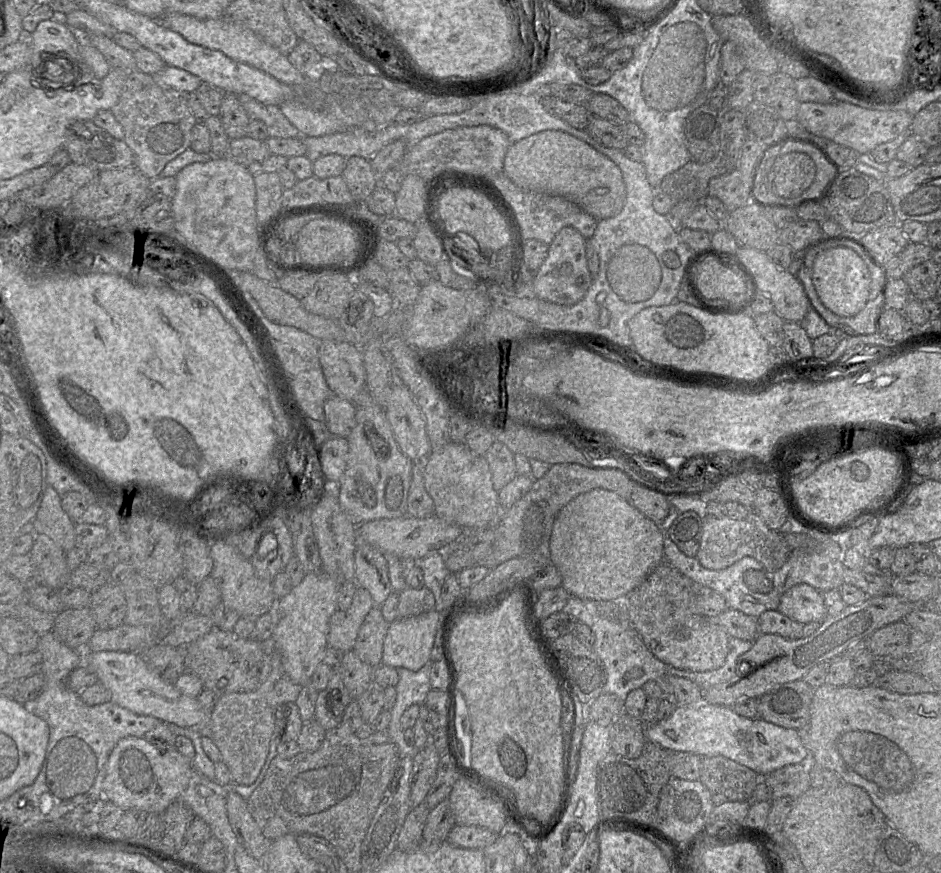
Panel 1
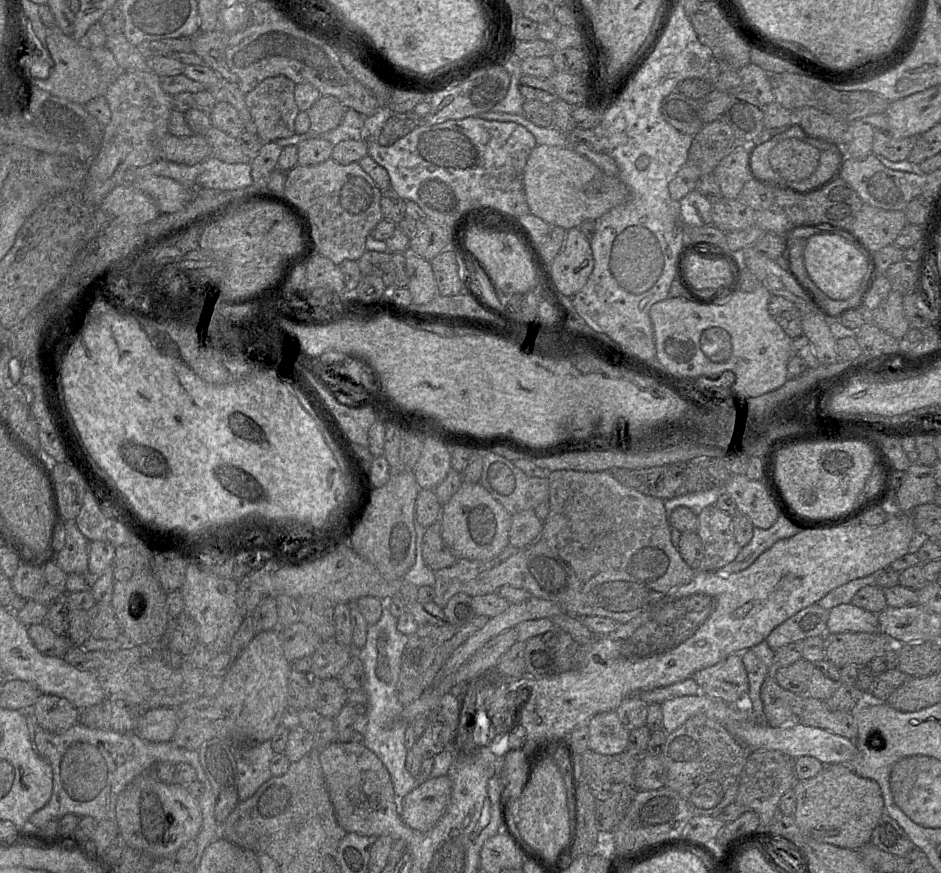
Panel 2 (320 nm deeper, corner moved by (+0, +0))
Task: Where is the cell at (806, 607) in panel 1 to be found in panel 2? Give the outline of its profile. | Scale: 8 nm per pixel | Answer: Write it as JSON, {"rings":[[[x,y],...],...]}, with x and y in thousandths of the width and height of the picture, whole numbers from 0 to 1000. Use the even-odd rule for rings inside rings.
{"rings":[[[906,691],[888,693],[881,699],[880,725],[936,725],[933,703],[912,695]]]}

